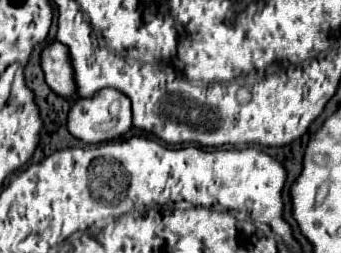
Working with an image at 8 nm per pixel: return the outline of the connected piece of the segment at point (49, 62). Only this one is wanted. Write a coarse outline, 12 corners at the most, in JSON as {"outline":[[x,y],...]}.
{"outline":[[52,43],[42,51],[46,83],[64,99],[78,101],[68,49]]}

